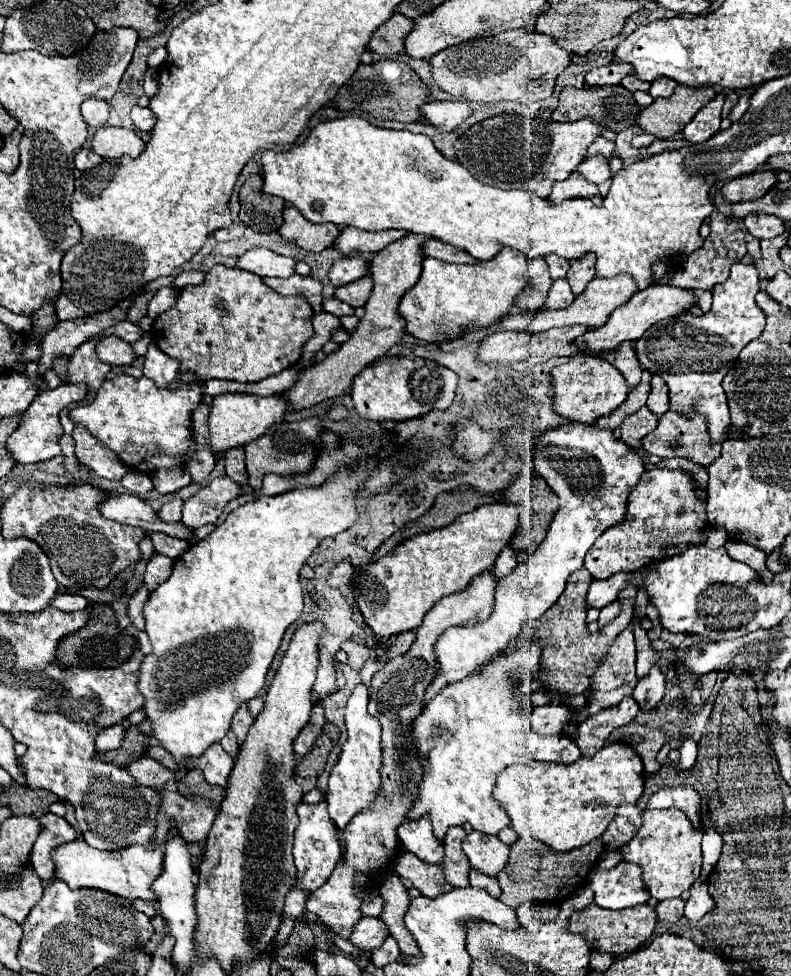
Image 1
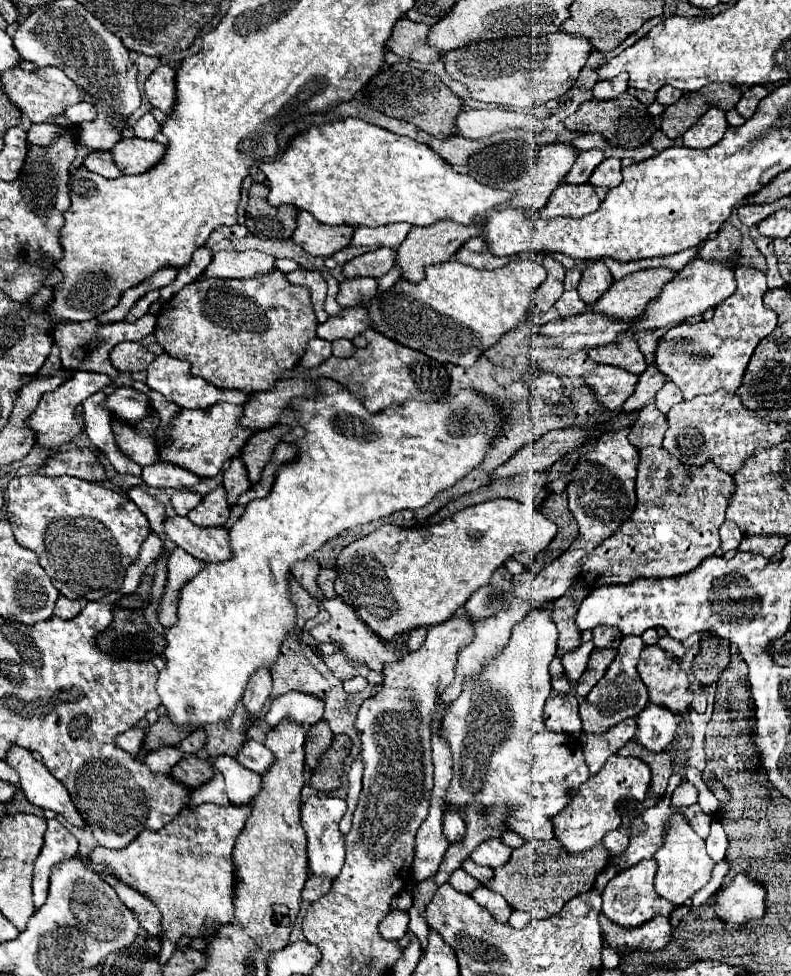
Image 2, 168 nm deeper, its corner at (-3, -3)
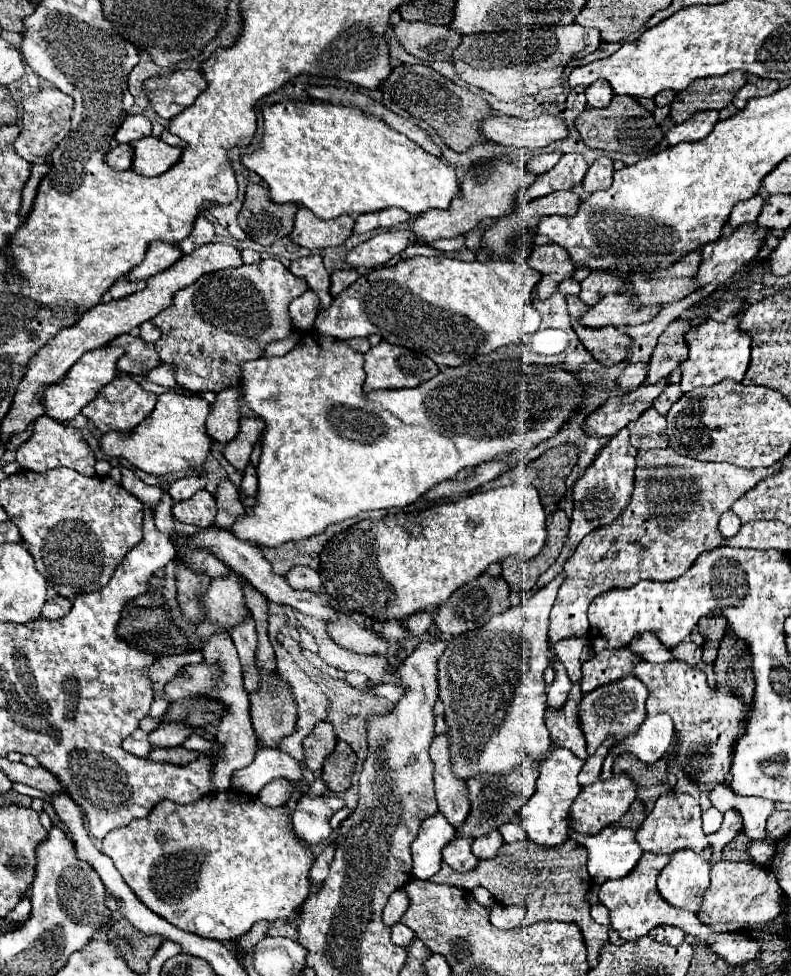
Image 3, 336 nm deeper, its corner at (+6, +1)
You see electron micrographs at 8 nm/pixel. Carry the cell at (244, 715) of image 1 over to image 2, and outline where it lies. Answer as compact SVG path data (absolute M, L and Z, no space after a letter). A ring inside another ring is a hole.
M257 671L251 677L251 683L247 685L247 691L245 691L243 699L241 699L243 705L245 705L245 711L249 713L249 719L253 723L259 721L263 705L269 699L269 695L271 695L271 673Z

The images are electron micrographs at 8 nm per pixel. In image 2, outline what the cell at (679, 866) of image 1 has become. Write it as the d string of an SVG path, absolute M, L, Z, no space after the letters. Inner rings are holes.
M675 811L663 829L663 843L655 851L653 859L657 861L657 873L655 873L655 891L671 901L673 905L683 905L687 899L693 897L695 891L699 891L711 877L713 861L709 859L705 851L705 841L691 829L685 815L681 811Z

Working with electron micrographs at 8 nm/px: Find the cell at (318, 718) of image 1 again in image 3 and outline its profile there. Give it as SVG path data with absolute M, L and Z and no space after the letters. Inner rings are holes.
M320 723L318 729L314 729L314 735L306 737L304 743L304 763L310 771L320 771L324 765L324 759L334 751L336 747L336 733L330 723Z

